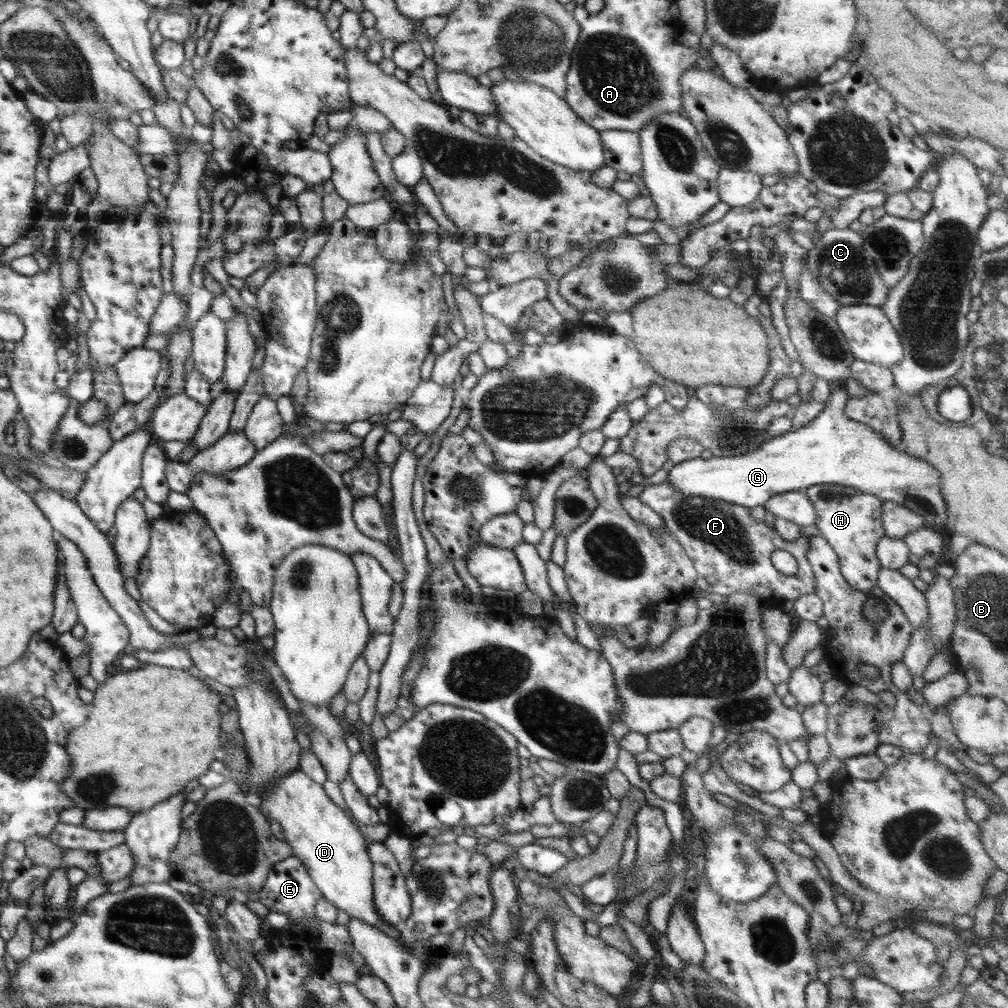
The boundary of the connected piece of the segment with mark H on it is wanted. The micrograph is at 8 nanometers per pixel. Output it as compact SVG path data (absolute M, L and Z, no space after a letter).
M836 483L810 486L804 493L816 510L816 528L834 549L844 580L852 590L868 592L877 586L881 566L876 556L877 544L885 536L882 520L884 502L874 494Z

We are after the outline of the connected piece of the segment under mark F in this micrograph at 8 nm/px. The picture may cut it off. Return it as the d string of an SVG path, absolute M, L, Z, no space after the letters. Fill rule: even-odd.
M667 482L648 485L637 498L664 519L666 530L682 544L697 572L695 588L724 596L738 591L756 593L766 608L781 606L786 600L795 601L805 594L816 592L816 576L806 558L812 535L800 534L794 542L788 542L774 528L754 522L748 506L712 498L684 497ZM776 550L786 550L796 558L796 574L786 576L776 570L770 561Z

